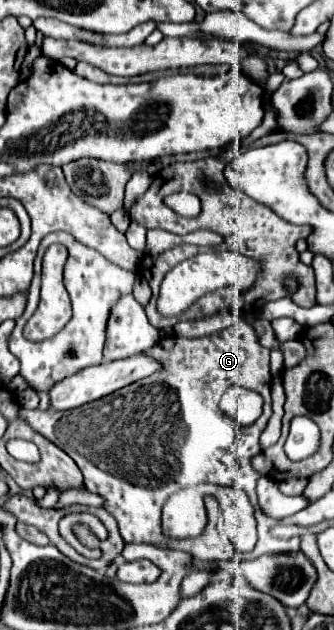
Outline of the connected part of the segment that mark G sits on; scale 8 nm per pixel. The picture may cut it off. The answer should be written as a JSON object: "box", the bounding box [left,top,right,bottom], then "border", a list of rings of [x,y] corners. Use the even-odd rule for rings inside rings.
{"box":[18,317,300,561],"border":[[[236,317],[236,323],[228,329],[212,333],[208,337],[198,339],[184,339],[184,337],[164,337],[154,349],[146,351],[152,357],[158,357],[164,365],[162,371],[128,385],[126,389],[118,389],[90,405],[82,405],[78,409],[68,411],[42,411],[42,409],[18,409],[18,417],[26,421],[34,431],[42,433],[48,441],[58,445],[64,453],[68,453],[78,469],[84,475],[84,487],[90,493],[96,493],[104,499],[102,507],[116,519],[118,531],[126,543],[154,543],[160,547],[182,549],[190,553],[198,561],[224,561],[234,559],[234,551],[230,551],[230,543],[222,541],[216,529],[216,519],[212,519],[212,497],[204,497],[206,511],[208,511],[208,525],[204,533],[196,539],[170,539],[163,535],[160,529],[160,511],[164,501],[178,489],[196,485],[196,483],[222,483],[230,487],[246,489],[258,517],[258,543],[250,553],[250,559],[260,555],[278,555],[278,553],[292,553],[298,551],[300,539],[292,537],[288,541],[280,541],[270,535],[270,529],[280,521],[266,517],[256,499],[256,483],[262,477],[250,459],[262,449],[258,439],[264,431],[270,415],[272,415],[272,399],[270,385],[273,380],[270,375],[270,351],[258,343],[258,335],[252,327],[252,317]],[[230,385],[238,385],[244,389],[258,391],[264,397],[264,413],[252,427],[232,425],[230,417],[222,413],[218,407],[220,397]],[[252,429],[254,435],[240,435]]]}

